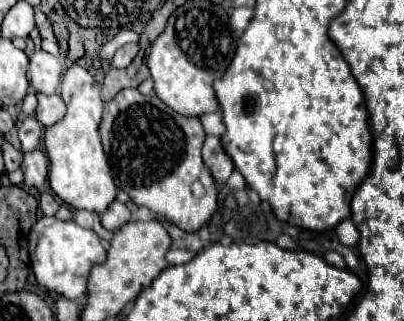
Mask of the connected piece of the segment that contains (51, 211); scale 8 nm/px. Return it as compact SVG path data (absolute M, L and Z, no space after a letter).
M44 192L44 194L40 196L38 206L40 206L40 212L42 212L44 216L54 216L56 210L60 208L60 204L56 202L56 198L54 198L52 194L48 194L48 192Z

